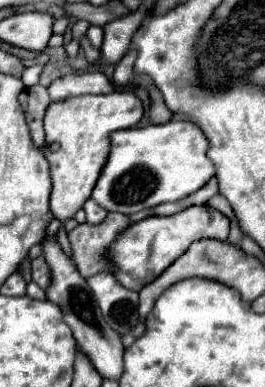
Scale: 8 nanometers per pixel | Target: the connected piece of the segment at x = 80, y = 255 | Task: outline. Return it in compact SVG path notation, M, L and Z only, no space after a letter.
M111 212L107 216L105 222L93 226L93 224L79 224L77 228L73 228L69 232L69 242L71 242L71 248L73 248L73 260L77 264L77 270L81 276L93 276L97 272L113 272L113 266L103 258L105 250L109 248L109 244L115 240L115 236L125 230L129 226L129 218L125 214L119 214L119 212Z

